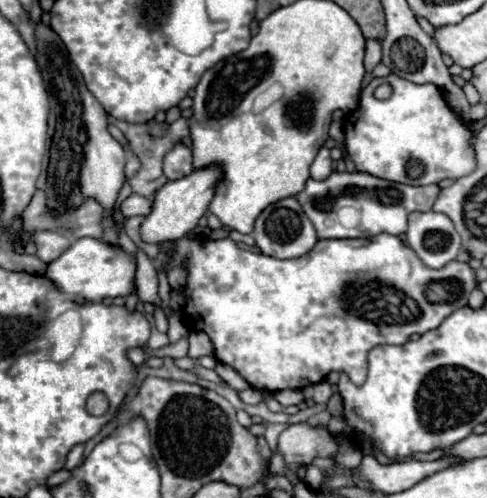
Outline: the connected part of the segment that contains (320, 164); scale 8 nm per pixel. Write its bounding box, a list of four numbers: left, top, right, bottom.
[310,147,332,179]

